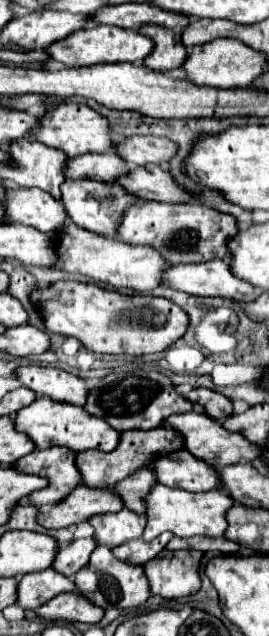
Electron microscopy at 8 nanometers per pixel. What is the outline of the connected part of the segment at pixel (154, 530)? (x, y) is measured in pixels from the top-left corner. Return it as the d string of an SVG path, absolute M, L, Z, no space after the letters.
M154 485L146 497L148 505L148 525L144 529L142 539L152 541L164 531L172 531L178 537L194 537L194 535L208 535L208 537L222 537L228 529L226 511L234 505L234 499L224 489L214 489L206 493L190 493L184 489L174 489L166 485Z

